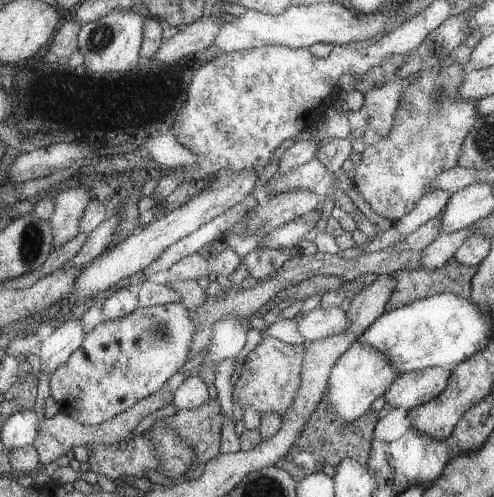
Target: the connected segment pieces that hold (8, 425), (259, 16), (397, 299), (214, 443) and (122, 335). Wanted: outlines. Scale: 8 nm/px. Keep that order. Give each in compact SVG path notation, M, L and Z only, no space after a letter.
M16 411L5 423L1 423L1 440L9 451L32 445L38 434L38 416L33 411Z
M342 2L334 3L316 3L313 5L290 5L281 15L271 15L259 10L247 9L244 14L241 14L233 23L228 23L223 26L218 36L212 44L216 44L224 53L231 53L242 49L253 49L263 45L284 45L291 49L308 49L316 43L331 44L333 48L343 44L350 44L350 42L362 42L362 40L370 40L376 34L382 32L392 32L394 28L402 20L402 14L398 10L394 10L399 4L390 4L390 14L383 14L382 12L374 11L373 13L363 13L355 11Z
M454 257L437 269L418 267L394 271L391 275L397 280L397 288L385 307L391 311L442 293L471 298L471 281L476 273L477 267L461 265Z
M210 399L195 408L178 409L174 416L163 419L195 450L199 462L205 463L221 452L223 414L220 407L217 399Z
M182 302L153 307L140 307L128 316L100 323L55 373L49 376L51 396L60 404L60 412L68 414L83 425L99 425L123 413L143 398L157 393L166 381L181 371L190 360L191 342L195 336L195 323L190 322Z

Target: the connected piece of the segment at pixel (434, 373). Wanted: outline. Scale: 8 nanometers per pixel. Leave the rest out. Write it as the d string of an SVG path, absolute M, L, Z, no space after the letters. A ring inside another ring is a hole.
M444 367L402 373L383 395L394 408L409 411L443 393L449 385L451 374L452 371Z

